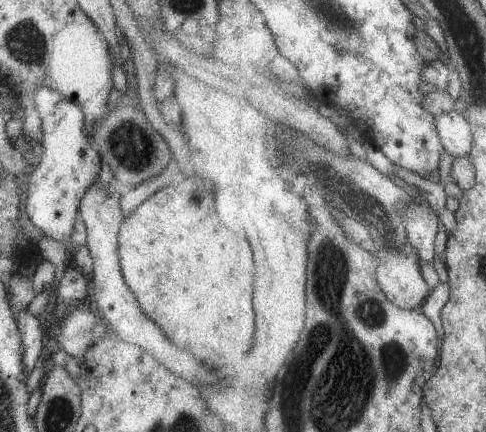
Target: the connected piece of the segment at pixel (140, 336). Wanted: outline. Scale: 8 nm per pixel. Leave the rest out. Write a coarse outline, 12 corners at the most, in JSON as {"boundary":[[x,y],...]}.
{"boundary":[[92,182],[78,212],[109,329],[172,374],[214,383],[140,309],[117,252],[121,189]]}

